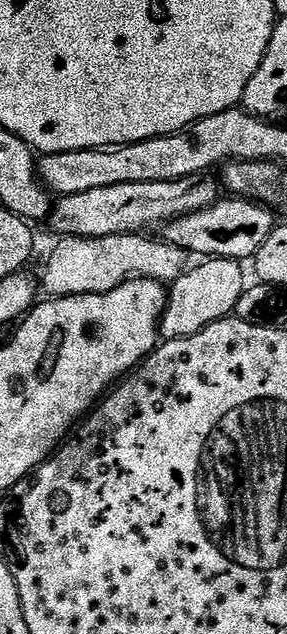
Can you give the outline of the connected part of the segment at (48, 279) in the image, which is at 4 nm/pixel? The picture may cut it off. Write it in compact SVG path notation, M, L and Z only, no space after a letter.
M128 232L118 236L87 238L62 236L45 260L45 269L39 275L39 284L46 297L56 292L92 291L96 296L115 290L128 280L157 280L163 286L172 286L187 270L186 252L169 244L163 238L148 240L148 235Z

